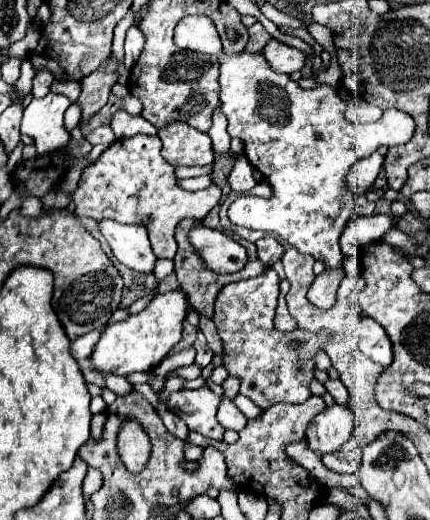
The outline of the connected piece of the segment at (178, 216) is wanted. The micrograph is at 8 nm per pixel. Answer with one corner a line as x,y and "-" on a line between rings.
134,135
112,143
100,159
84,169
82,181
74,191
76,215
100,219
116,219
118,223
144,223
150,233
152,251
156,257
172,259
176,251
174,229
184,217
206,217
212,207
220,201
220,187
210,185
208,189
190,193
178,187
174,167
160,155
160,139
148,135

